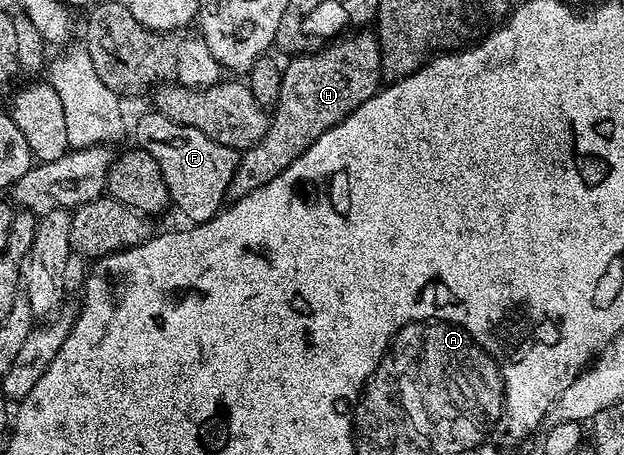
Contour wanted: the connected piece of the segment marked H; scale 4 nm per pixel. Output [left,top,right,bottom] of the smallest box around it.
[229,32,381,199]

